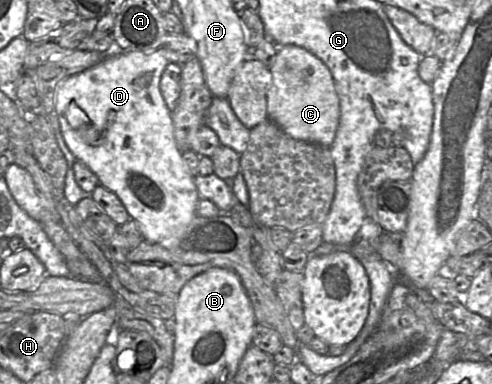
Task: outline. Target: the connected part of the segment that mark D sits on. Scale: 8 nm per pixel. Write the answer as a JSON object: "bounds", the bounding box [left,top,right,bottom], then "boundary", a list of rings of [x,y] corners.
{"bounds":[54,47,200,247],"boundary":[[[162,47],[150,52],[123,51],[104,58],[94,66],[57,85],[54,110],[66,145],[98,178],[99,184],[115,193],[130,217],[136,221],[143,239],[163,247],[174,247],[197,215],[200,195],[194,177],[182,159],[174,126],[160,91],[160,79],[169,63]]]}

